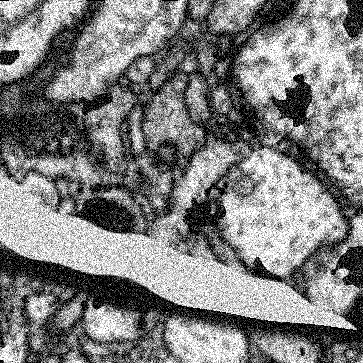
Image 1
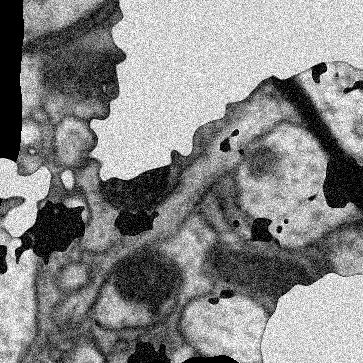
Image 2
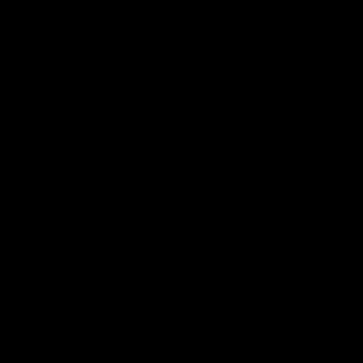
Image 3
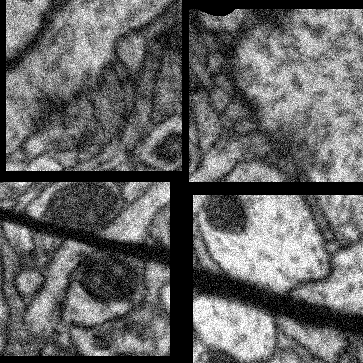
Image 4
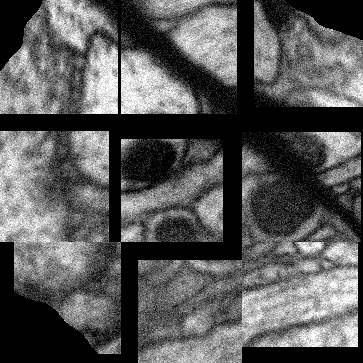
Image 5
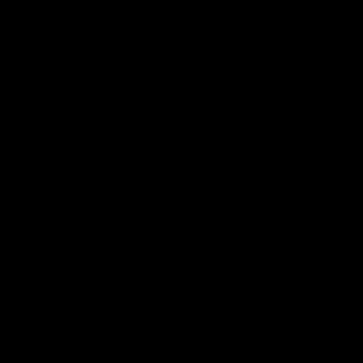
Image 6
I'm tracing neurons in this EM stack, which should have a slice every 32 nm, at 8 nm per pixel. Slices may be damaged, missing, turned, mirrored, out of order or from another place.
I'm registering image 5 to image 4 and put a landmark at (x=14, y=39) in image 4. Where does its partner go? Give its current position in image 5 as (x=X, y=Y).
(x=280, y=342)

